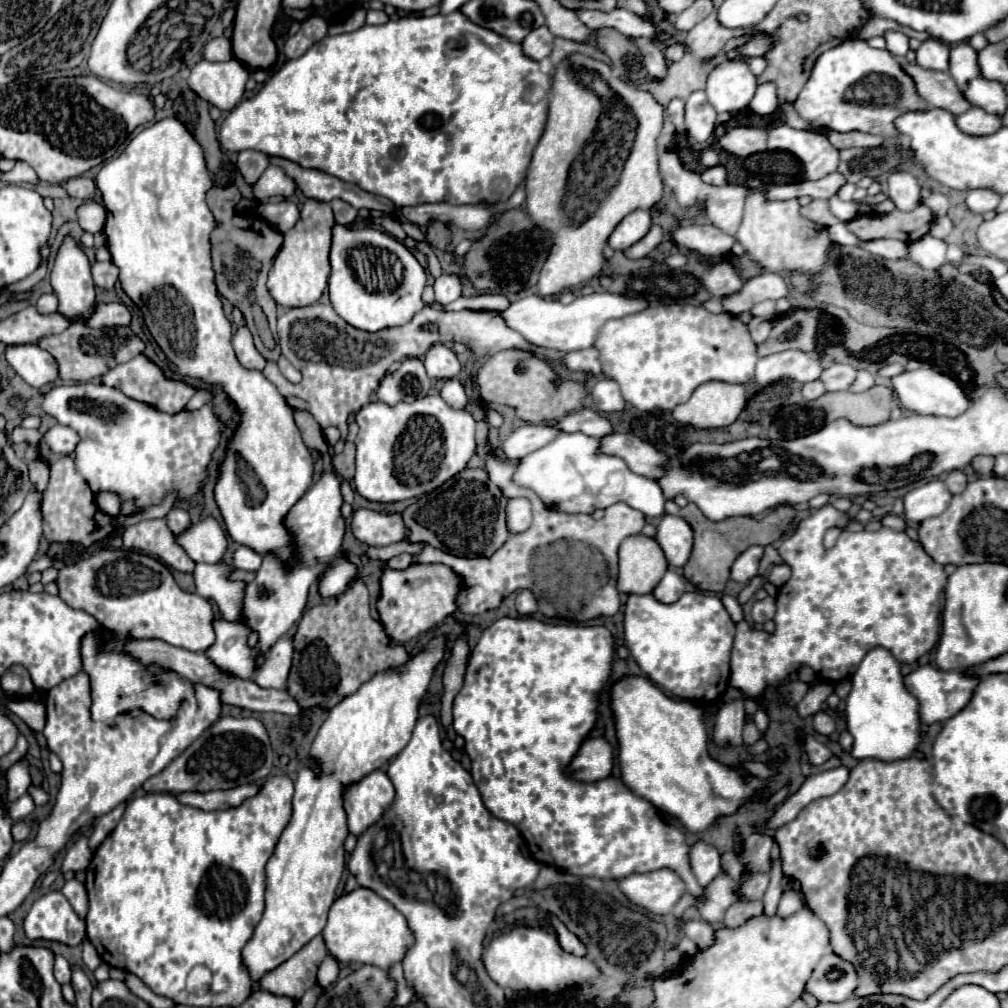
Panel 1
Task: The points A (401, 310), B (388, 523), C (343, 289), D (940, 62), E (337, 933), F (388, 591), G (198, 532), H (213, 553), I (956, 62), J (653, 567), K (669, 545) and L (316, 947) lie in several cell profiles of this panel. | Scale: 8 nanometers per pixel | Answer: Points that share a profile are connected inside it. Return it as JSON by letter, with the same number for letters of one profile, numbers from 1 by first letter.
{"A":1,"B":2,"C":1,"D":3,"E":4,"F":5,"G":6,"H":6,"I":7,"J":8,"K":9,"L":10}

